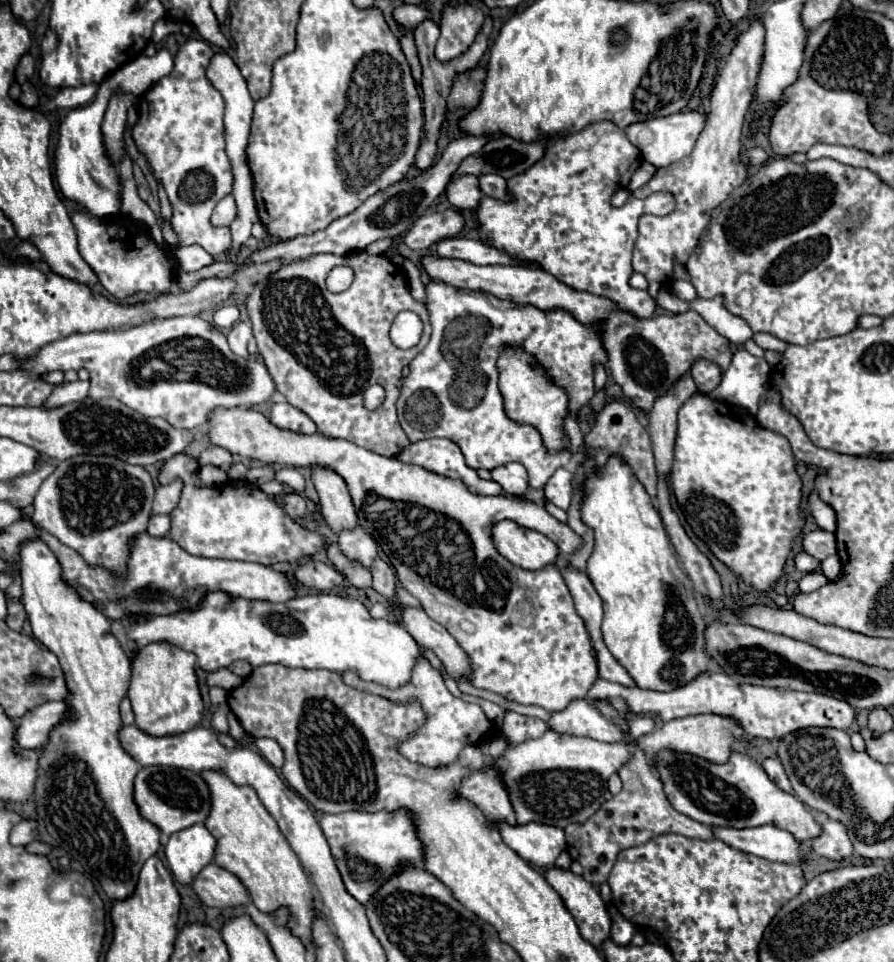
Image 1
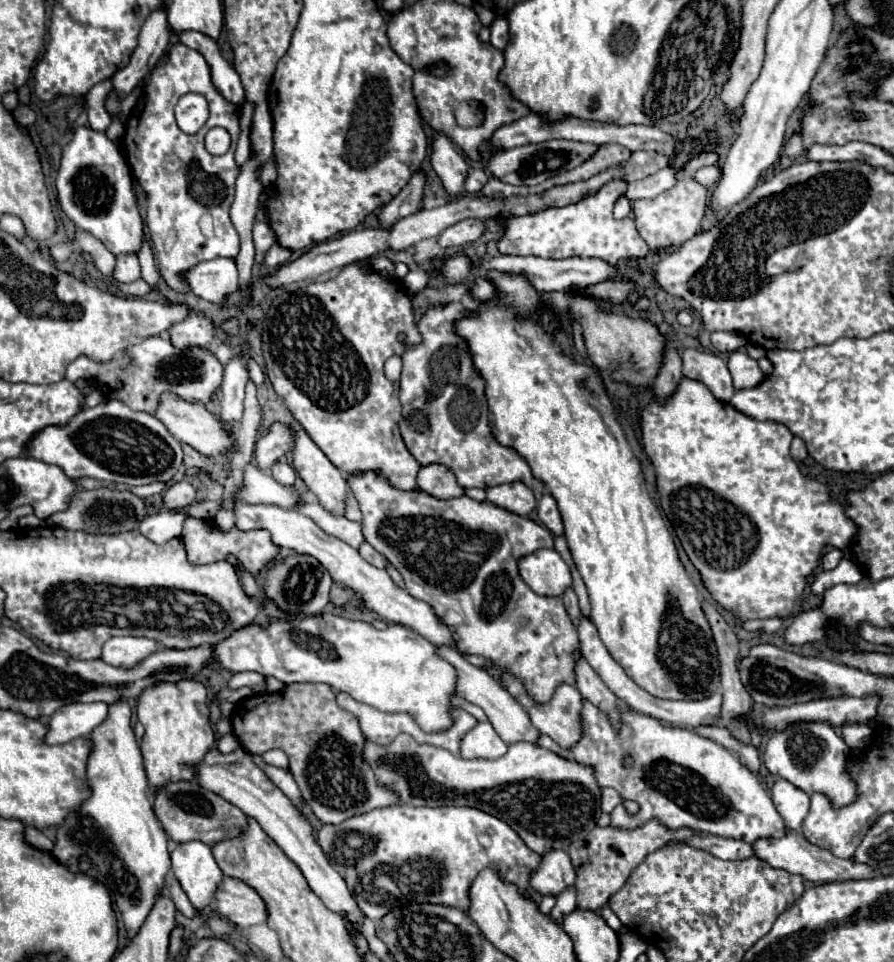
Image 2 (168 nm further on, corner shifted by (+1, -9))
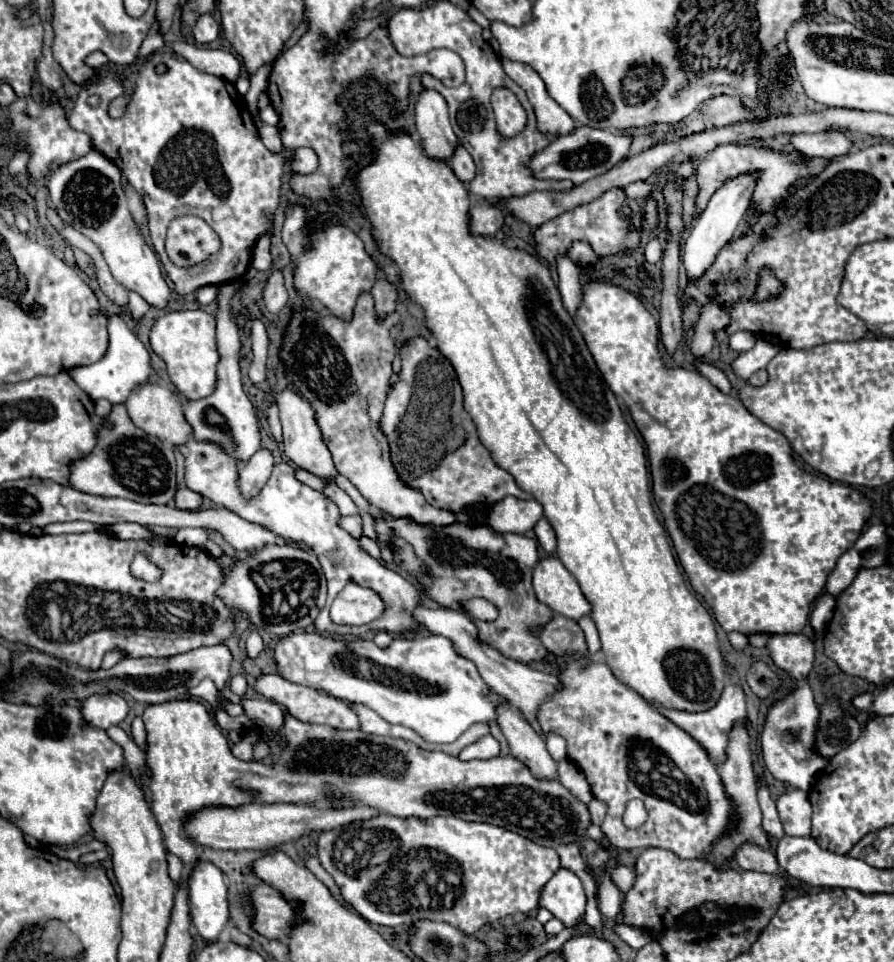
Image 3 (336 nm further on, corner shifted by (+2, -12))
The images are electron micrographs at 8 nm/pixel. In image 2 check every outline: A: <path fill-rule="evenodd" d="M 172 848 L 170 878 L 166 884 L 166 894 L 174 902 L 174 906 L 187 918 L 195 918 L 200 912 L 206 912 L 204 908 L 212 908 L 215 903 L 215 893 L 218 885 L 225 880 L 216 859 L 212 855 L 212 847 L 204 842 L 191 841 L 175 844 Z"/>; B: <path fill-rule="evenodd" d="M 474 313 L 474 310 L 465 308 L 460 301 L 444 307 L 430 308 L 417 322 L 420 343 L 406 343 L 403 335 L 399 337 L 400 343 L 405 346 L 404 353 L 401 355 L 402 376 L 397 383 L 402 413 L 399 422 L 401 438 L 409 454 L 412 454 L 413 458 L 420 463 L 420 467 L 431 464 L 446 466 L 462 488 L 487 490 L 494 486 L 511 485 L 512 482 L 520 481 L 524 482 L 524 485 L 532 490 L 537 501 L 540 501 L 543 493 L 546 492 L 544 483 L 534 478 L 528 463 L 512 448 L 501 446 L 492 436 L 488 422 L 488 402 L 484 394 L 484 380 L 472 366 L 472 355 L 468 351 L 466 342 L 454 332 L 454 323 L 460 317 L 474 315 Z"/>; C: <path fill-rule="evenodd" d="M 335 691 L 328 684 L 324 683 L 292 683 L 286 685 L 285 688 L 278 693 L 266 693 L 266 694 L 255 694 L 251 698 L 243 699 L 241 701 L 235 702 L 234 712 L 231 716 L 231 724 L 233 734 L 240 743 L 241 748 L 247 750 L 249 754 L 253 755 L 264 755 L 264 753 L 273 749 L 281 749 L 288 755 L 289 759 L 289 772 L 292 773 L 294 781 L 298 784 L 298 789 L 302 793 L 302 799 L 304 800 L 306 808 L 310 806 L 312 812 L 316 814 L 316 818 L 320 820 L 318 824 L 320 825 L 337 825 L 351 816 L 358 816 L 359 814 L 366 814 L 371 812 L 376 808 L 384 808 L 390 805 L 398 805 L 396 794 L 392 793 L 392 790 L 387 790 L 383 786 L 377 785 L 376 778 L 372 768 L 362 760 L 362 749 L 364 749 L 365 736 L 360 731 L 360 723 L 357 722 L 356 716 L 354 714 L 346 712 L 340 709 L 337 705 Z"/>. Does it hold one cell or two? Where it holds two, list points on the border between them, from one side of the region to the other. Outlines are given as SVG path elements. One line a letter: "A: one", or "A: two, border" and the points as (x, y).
A: two, border (170, 876), (172, 875), (178, 880), (189, 902), (197, 912)
B: one
C: one

